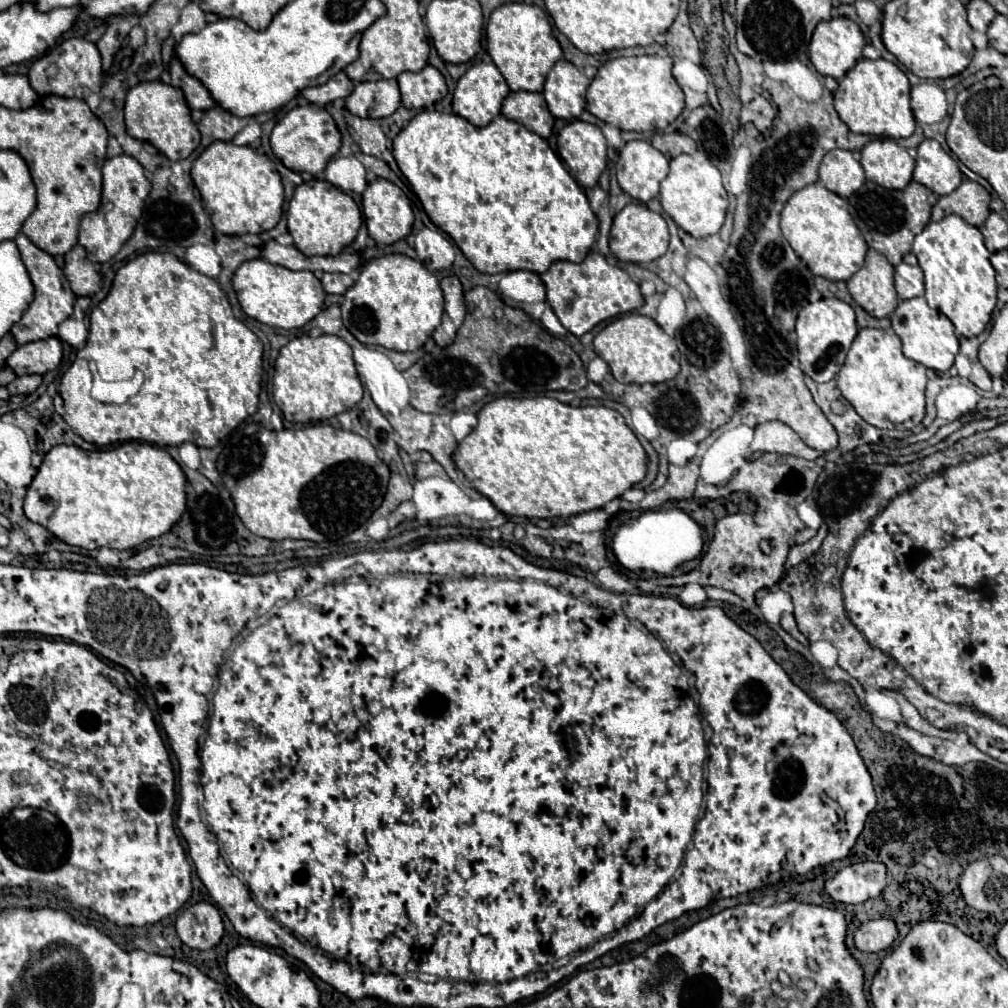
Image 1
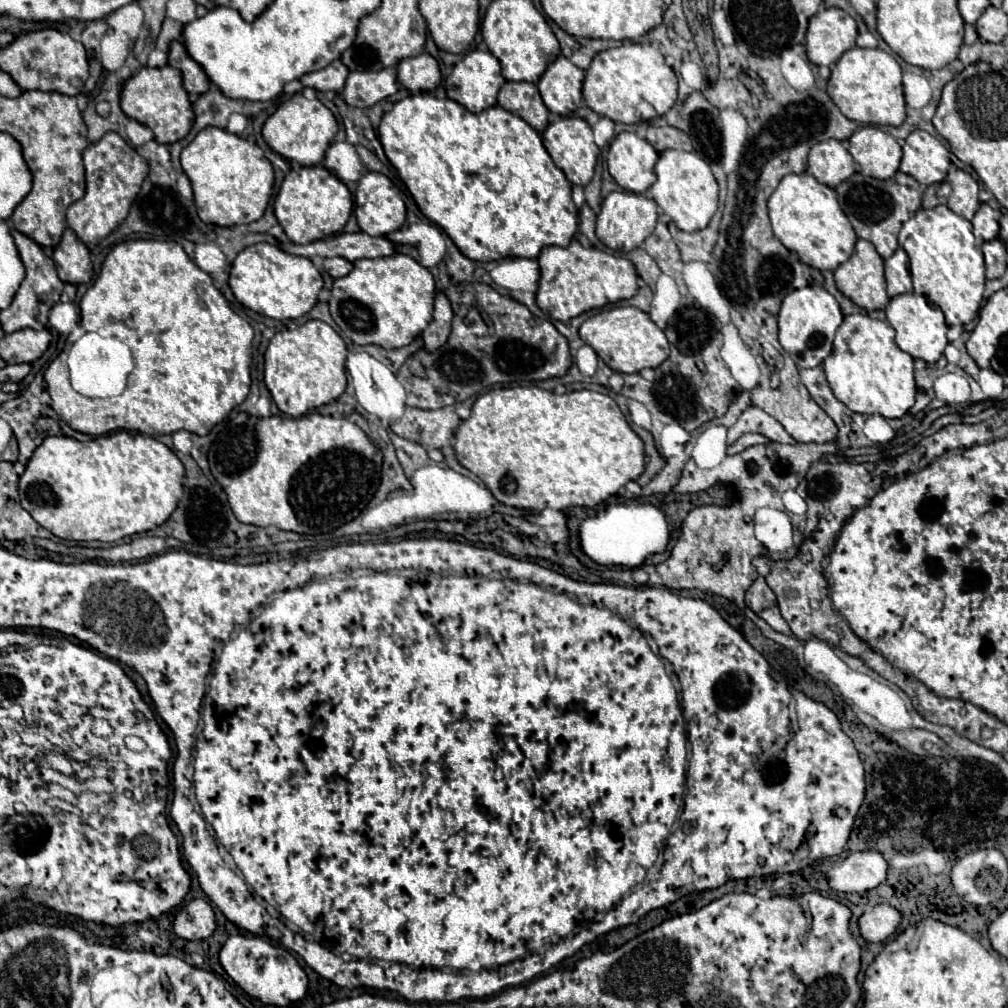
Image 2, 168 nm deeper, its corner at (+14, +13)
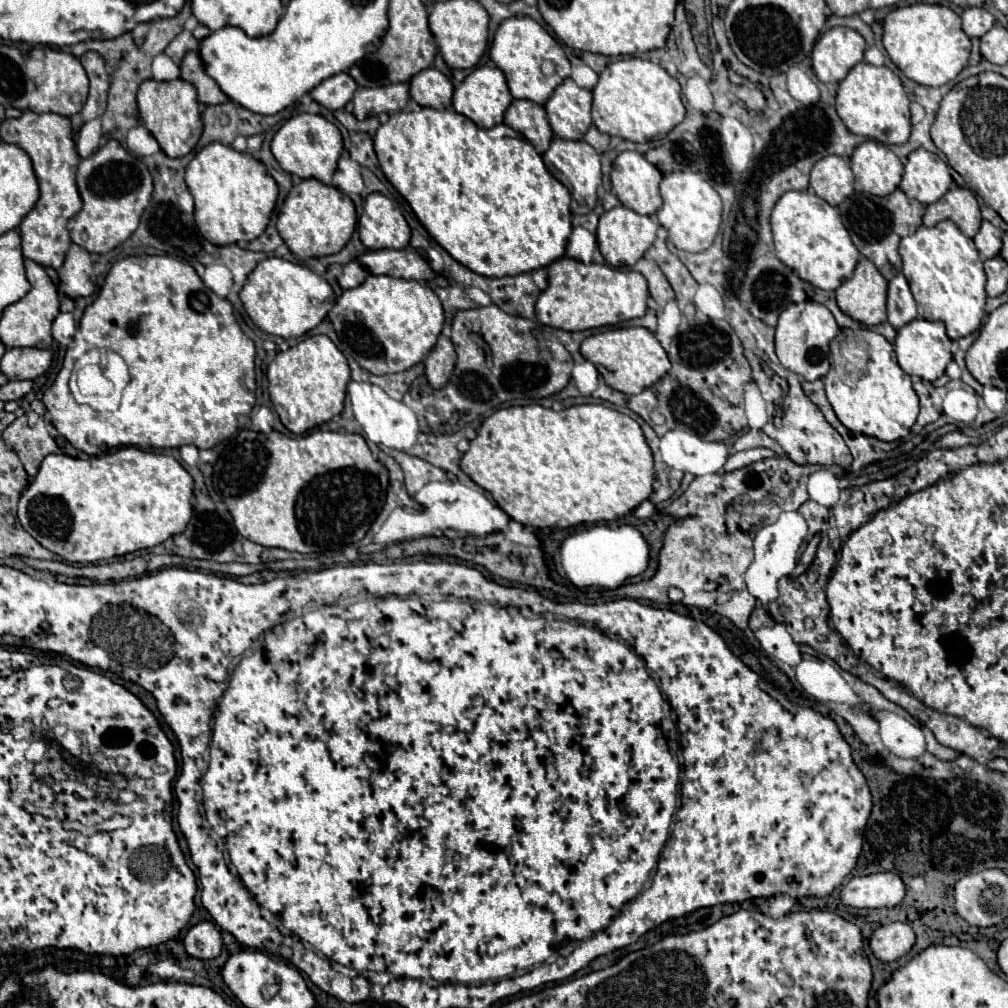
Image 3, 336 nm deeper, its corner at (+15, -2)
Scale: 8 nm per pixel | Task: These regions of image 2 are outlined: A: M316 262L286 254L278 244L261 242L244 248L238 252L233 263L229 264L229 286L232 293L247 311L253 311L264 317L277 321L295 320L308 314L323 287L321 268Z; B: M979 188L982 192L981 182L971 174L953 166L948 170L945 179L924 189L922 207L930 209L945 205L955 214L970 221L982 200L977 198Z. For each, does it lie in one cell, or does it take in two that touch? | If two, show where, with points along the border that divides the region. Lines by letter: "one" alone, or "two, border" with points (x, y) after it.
A: one
B: one

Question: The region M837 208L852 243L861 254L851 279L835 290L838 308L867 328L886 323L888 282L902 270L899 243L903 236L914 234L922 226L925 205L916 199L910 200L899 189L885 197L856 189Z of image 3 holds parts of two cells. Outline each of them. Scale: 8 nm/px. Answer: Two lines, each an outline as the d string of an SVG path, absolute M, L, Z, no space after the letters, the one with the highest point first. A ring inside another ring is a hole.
M856 189L853 195L840 203L837 208L840 210L842 223L861 256L872 261L884 279L891 280L901 273L900 240L903 236L914 234L918 227L922 226L925 205L916 199L910 200L899 189L885 197Z
M861 256L851 279L835 290L838 308L867 328L886 323L888 282L872 261Z

